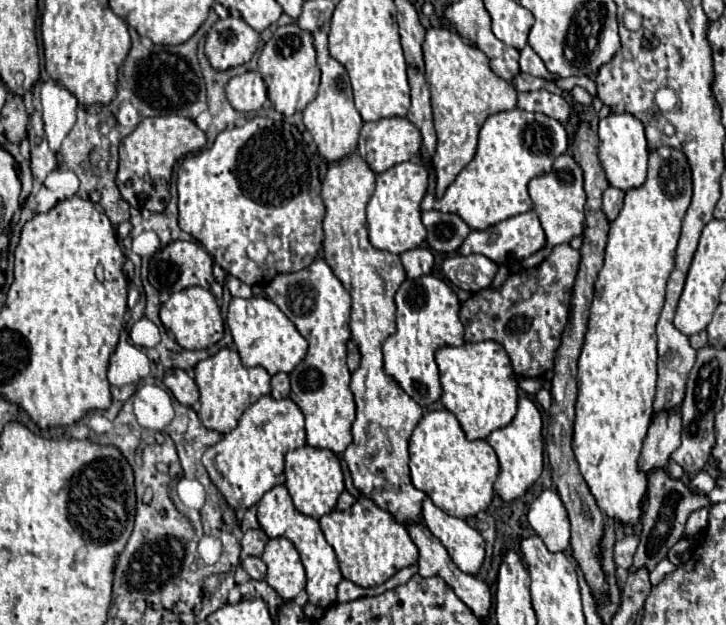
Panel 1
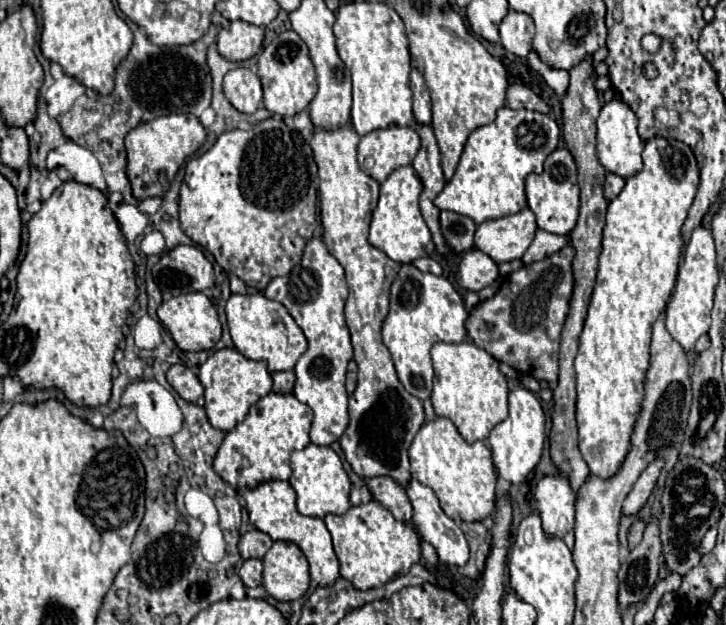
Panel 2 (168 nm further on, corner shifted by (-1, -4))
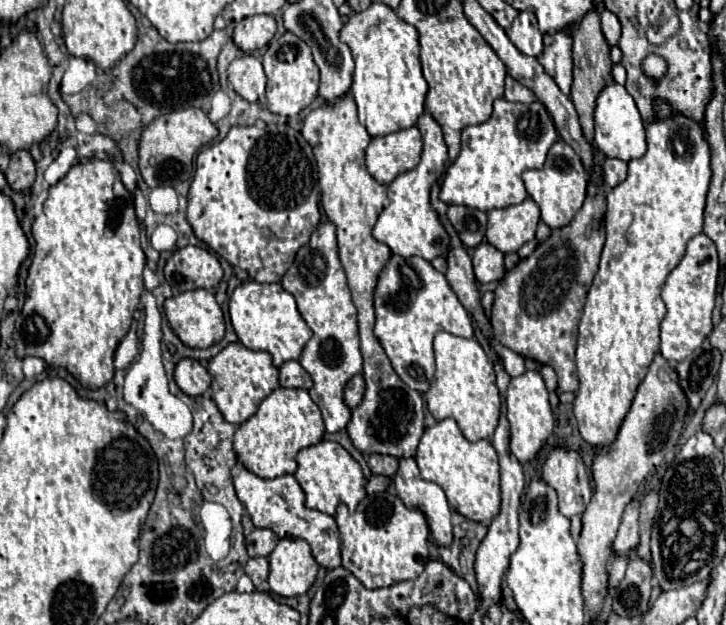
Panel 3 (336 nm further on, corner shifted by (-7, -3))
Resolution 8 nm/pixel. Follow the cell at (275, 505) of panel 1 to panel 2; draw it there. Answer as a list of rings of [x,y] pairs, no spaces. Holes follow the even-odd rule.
[[[264,481],[254,489],[240,489],[240,495],[246,501],[246,511],[256,529],[268,533],[274,541],[292,541],[296,543],[310,563],[310,577],[320,587],[332,585],[338,573],[338,559],[332,549],[330,533],[324,525],[324,519],[300,515],[296,509],[296,493],[288,481]]]

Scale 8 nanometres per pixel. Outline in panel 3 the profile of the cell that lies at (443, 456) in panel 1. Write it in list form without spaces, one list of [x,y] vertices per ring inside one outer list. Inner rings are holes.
[[[446,418],[424,430],[416,452],[416,464],[420,468],[420,476],[438,484],[444,490],[450,508],[468,520],[488,524],[500,512],[498,454],[492,442],[466,440],[452,418]]]

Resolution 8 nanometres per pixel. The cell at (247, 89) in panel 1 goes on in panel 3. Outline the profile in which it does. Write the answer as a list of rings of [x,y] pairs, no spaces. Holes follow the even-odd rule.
[[[242,56],[234,60],[228,68],[228,82],[234,92],[246,102],[258,102],[264,96],[266,74],[262,70],[262,60],[256,56]]]

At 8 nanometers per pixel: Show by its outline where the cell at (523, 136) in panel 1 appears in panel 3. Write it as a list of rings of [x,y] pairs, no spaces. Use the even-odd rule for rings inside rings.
[[[504,98],[496,100],[494,112],[486,122],[464,128],[462,150],[446,170],[440,200],[446,204],[478,208],[482,212],[524,202],[528,192],[522,182],[522,172],[544,168],[546,154],[556,140],[558,132],[554,120],[542,102],[518,104]]]

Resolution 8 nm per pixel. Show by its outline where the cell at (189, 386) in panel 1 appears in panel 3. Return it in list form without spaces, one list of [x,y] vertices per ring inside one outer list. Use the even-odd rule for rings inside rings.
[[[180,360],[176,364],[176,370],[174,370],[174,380],[178,384],[178,388],[188,394],[188,396],[202,396],[208,388],[210,388],[210,374],[206,372],[206,368],[198,362],[198,360]]]

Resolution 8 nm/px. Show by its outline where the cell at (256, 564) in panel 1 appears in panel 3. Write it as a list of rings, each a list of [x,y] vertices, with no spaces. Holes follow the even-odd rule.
[[[250,558],[244,566],[244,572],[254,582],[256,590],[268,592],[268,560],[266,558]]]

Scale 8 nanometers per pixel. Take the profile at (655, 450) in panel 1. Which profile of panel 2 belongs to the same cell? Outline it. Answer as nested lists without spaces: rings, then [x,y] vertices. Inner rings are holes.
[[[658,459],[658,461],[650,463],[650,465],[642,471],[642,475],[640,475],[638,481],[634,483],[632,491],[628,493],[628,497],[626,497],[624,505],[622,505],[622,515],[636,515],[636,513],[644,507],[644,503],[648,501],[654,485],[656,485],[656,481],[658,481],[658,475],[660,475],[662,465],[664,465],[664,461]]]

